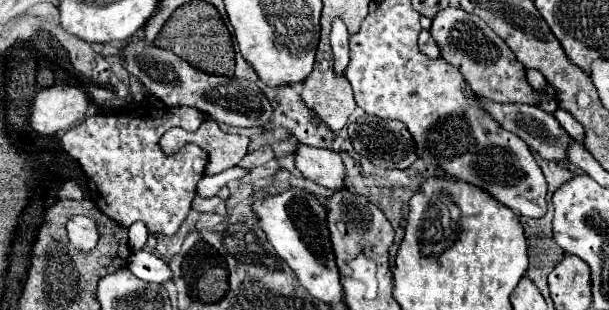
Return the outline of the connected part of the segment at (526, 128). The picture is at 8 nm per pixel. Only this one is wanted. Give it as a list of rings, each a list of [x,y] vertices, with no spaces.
[[[478,99],[478,101],[500,125],[504,125],[506,131],[522,137],[528,143],[528,147],[536,151],[542,159],[566,161],[566,145],[570,143],[570,135],[560,127],[560,123],[552,115],[546,115],[536,105],[526,105],[526,103],[496,103],[496,101],[484,101],[484,99]]]

